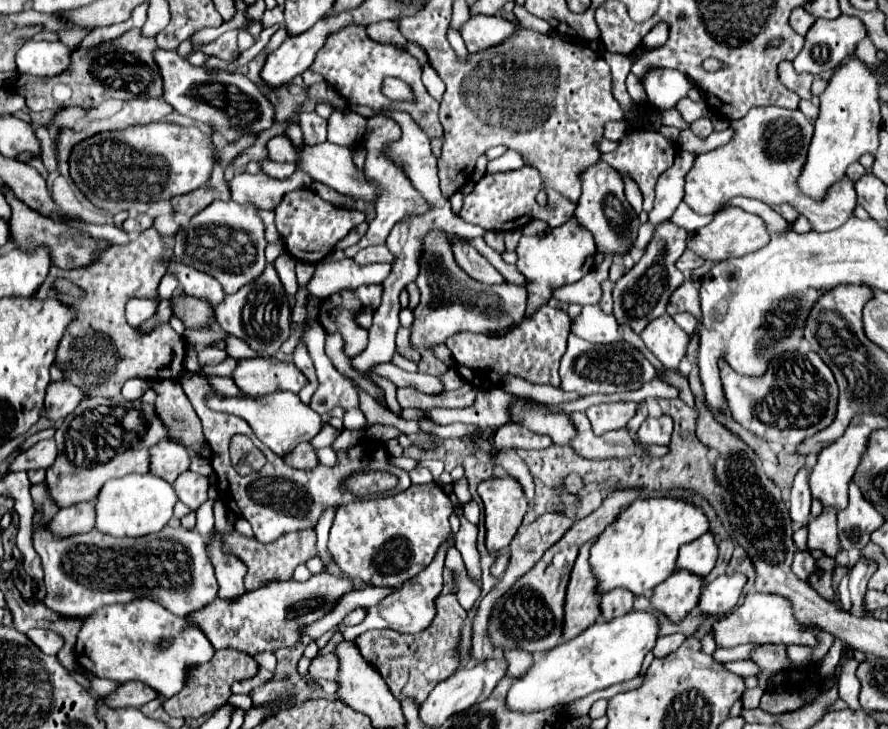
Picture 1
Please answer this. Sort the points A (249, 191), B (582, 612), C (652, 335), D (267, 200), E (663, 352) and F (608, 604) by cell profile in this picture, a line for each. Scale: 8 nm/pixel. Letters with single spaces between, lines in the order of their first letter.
A D
B
C E
F

